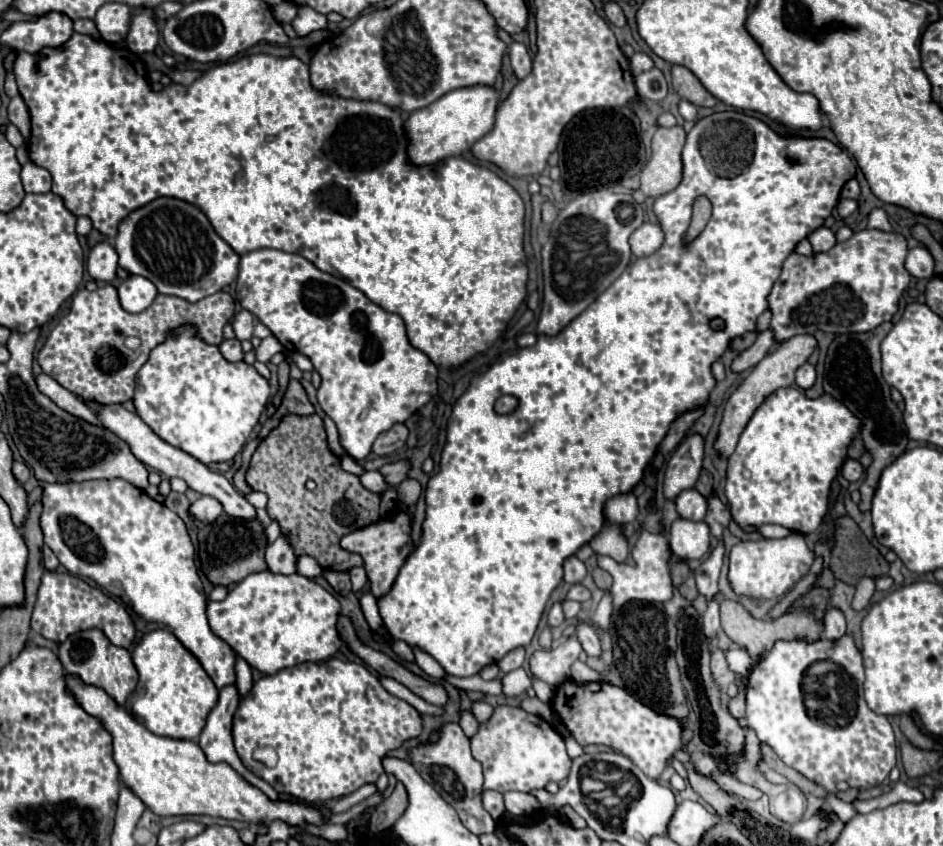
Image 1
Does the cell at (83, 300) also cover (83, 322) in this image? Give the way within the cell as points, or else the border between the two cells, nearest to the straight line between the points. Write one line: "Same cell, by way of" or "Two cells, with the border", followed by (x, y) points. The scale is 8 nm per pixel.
Same cell, by way of (86, 311)

